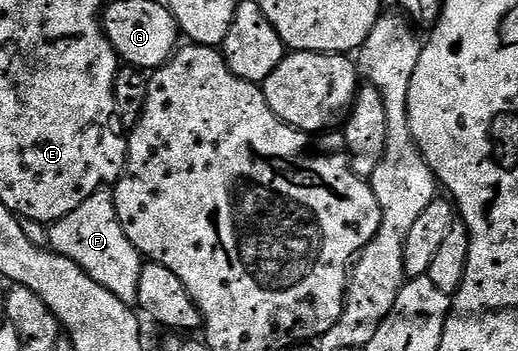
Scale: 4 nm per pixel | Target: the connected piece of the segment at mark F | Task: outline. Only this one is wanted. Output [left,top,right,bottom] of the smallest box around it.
[47,188,143,306]

